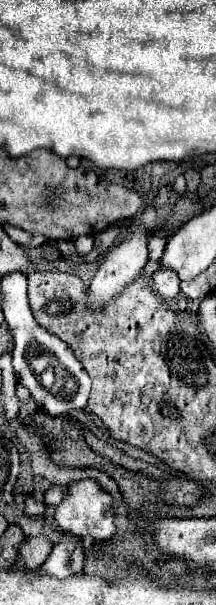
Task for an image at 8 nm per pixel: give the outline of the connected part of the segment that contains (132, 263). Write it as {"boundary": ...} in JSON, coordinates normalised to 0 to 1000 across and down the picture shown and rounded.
{"boundary":[[[620,383],[593,397],[528,407],[417,469],[417,499],[463,509],[611,466],[685,433],[685,387]]]}

